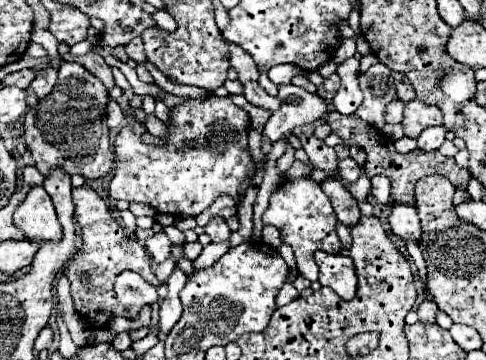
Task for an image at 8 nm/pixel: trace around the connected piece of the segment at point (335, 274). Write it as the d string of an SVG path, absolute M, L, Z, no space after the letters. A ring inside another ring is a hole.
M316 252L316 262L320 266L318 282L332 288L342 300L352 300L356 296L358 278L350 256L332 256L326 252Z

